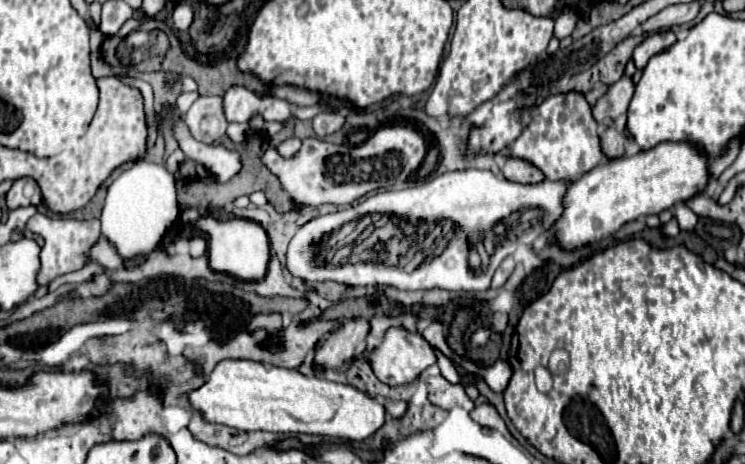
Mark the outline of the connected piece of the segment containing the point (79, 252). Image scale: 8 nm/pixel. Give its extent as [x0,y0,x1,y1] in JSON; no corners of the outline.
[28,214,100,286]

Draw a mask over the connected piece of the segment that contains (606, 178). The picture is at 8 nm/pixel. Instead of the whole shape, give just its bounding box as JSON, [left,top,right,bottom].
[554,142,710,250]

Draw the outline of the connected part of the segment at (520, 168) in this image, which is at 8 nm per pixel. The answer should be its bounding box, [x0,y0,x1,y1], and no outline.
[502,154,544,184]

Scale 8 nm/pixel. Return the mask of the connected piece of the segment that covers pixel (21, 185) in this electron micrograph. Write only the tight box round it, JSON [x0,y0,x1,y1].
[6,178,42,210]

